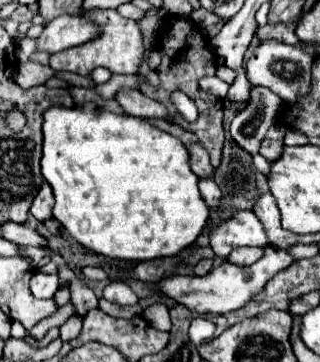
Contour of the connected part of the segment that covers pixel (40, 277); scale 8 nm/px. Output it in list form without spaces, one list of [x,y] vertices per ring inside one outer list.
[[[38,271],[32,275],[30,289],[32,289],[32,295],[38,299],[52,299],[54,293],[58,291],[58,287],[60,287],[60,283],[58,283],[56,275],[44,275]]]

